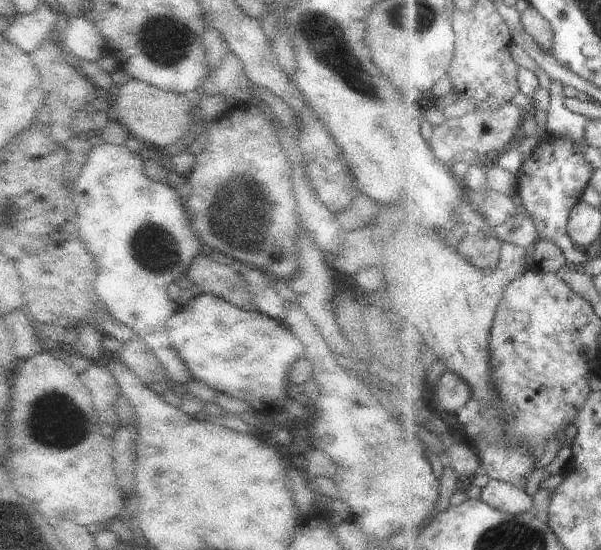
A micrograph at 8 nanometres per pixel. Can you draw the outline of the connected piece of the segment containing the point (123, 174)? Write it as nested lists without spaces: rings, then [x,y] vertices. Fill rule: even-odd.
[[[104,142],[94,146],[73,185],[73,197],[75,197],[77,215],[79,215],[77,223],[81,229],[81,239],[84,245],[89,251],[95,253],[96,261],[99,262],[94,286],[105,309],[109,309],[117,321],[128,325],[138,333],[138,337],[147,343],[175,381],[187,385],[193,377],[183,359],[178,356],[177,350],[172,346],[168,334],[169,320],[181,307],[169,296],[167,289],[171,283],[178,283],[181,279],[187,278],[192,261],[206,248],[195,231],[193,222],[189,219],[185,201],[178,194],[178,190],[169,186],[166,181],[153,181],[147,177],[144,160],[144,155],[132,152],[126,144]],[[141,229],[145,229],[145,241],[143,241],[145,249],[137,251],[133,245],[133,239],[137,231]]]

